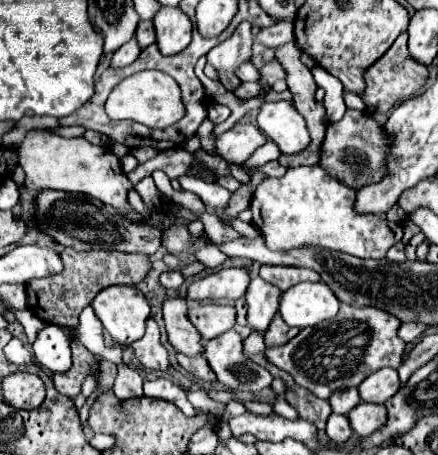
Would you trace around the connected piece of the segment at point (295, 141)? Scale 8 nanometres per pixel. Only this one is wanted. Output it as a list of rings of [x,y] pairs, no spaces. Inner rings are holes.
[[[269,102],[261,106],[257,116],[259,128],[275,140],[283,154],[297,154],[307,150],[311,144],[309,130],[305,126],[305,118],[293,110],[291,102]]]

